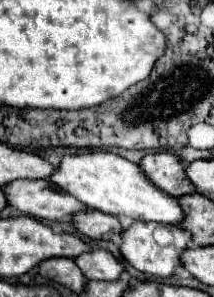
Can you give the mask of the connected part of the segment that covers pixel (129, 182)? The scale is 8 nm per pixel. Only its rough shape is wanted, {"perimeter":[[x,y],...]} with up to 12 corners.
{"perimeter":[[115,153],[65,155],[47,181],[115,217],[183,217]]}

